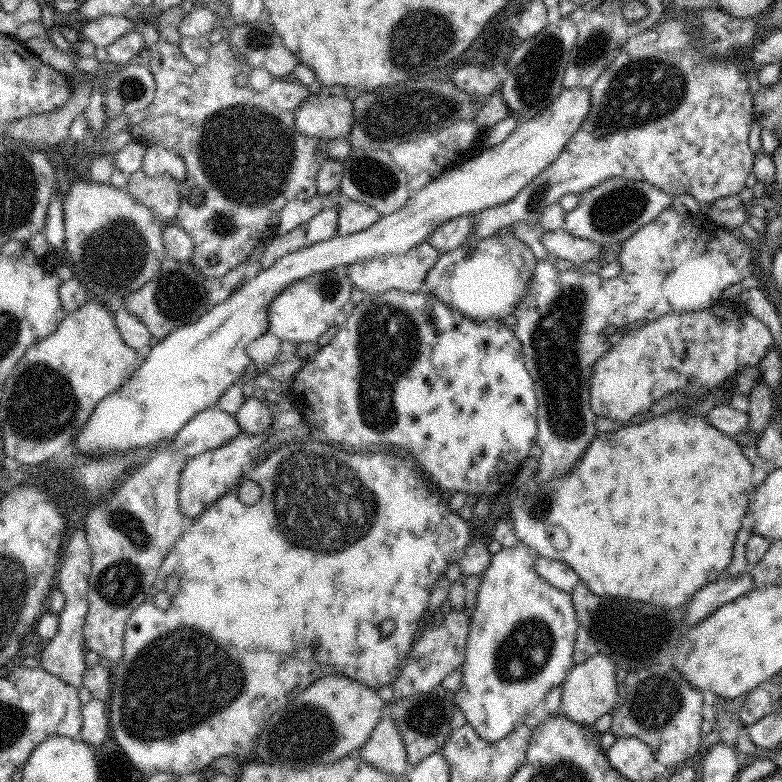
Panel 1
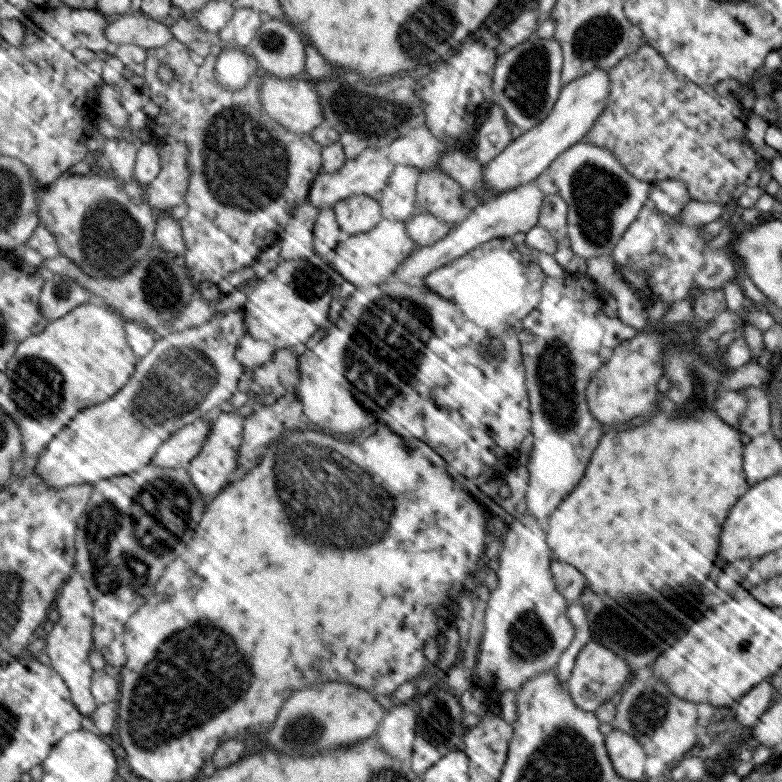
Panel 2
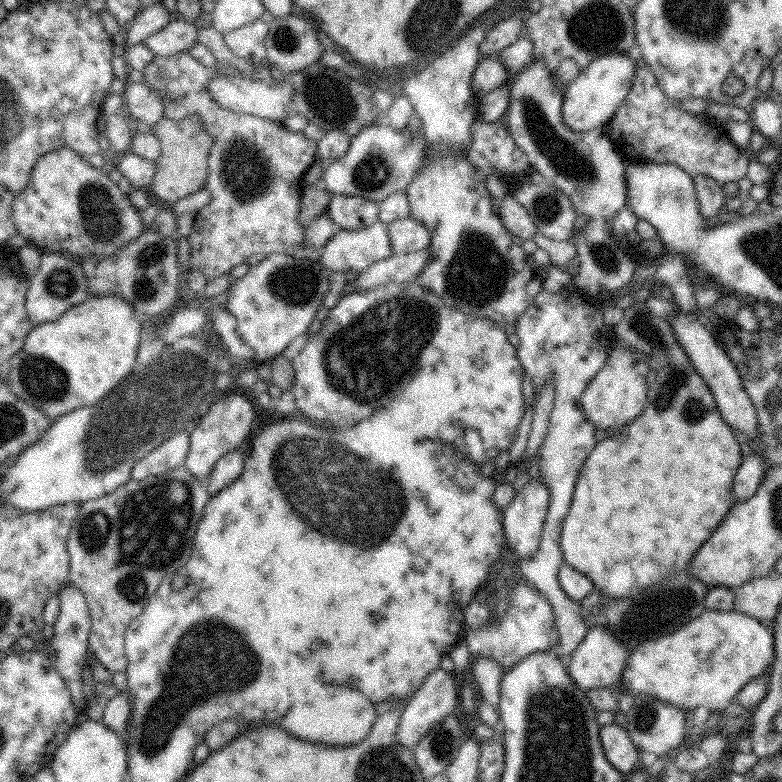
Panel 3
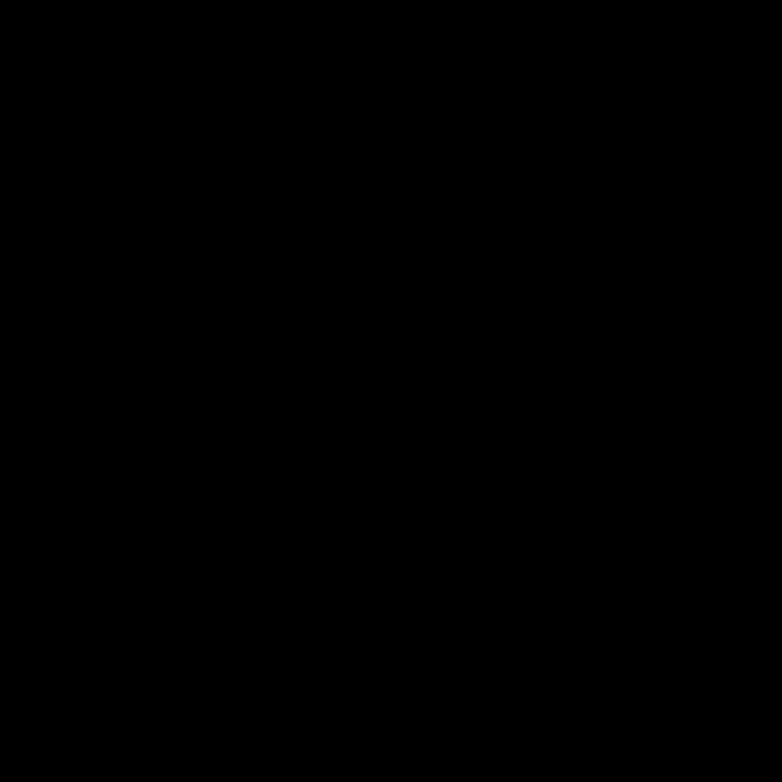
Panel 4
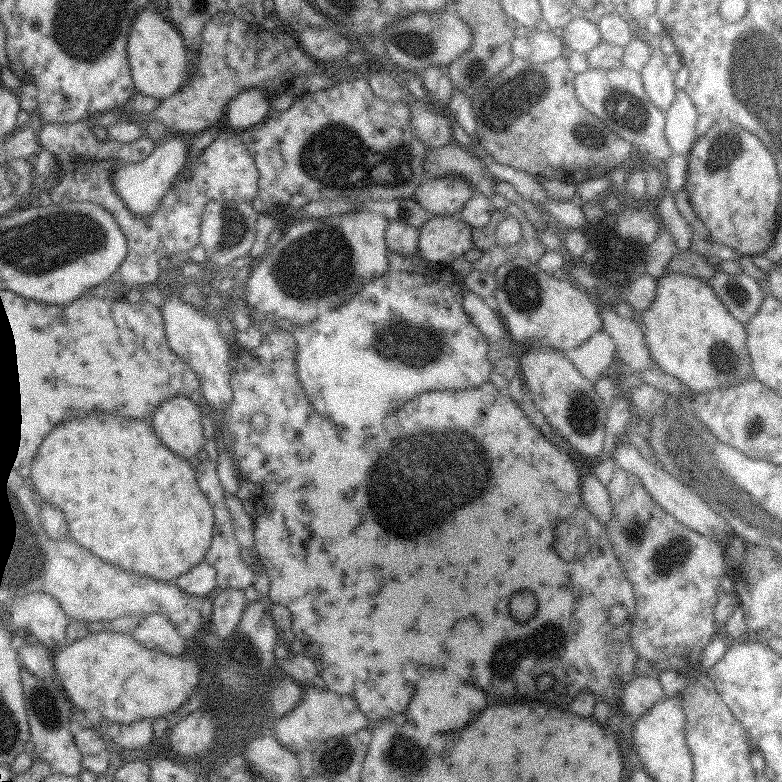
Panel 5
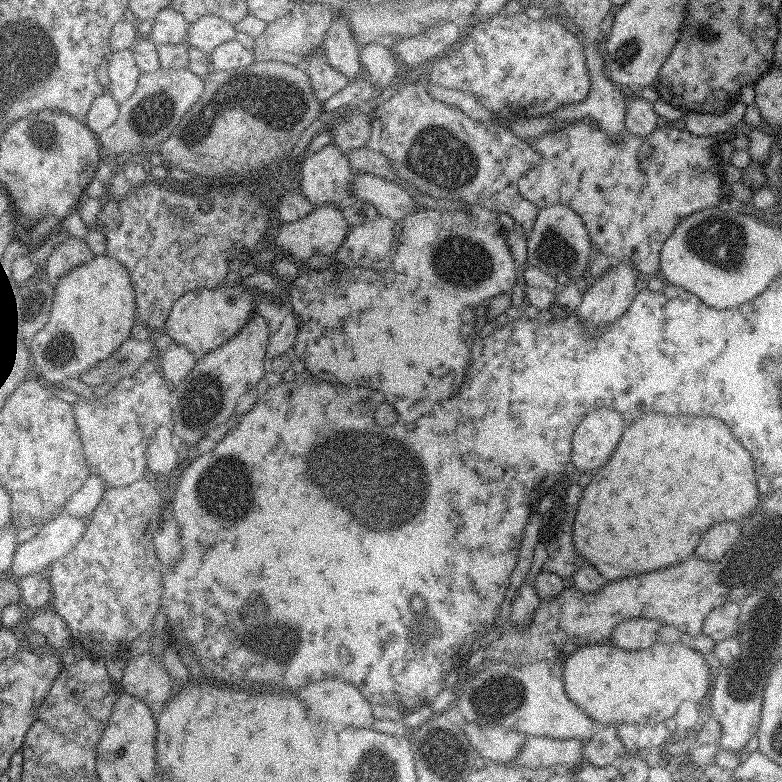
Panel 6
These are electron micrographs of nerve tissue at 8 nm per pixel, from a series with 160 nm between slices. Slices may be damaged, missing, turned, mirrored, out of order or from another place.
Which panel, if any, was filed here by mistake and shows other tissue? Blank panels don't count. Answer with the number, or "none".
none

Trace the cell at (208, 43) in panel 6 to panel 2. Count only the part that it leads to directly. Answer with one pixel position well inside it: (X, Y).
(133, 29)

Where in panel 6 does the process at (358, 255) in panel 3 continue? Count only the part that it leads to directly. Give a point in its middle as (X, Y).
(321, 233)

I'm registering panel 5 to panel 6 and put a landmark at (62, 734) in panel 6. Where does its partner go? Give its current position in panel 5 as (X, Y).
(719, 734)

